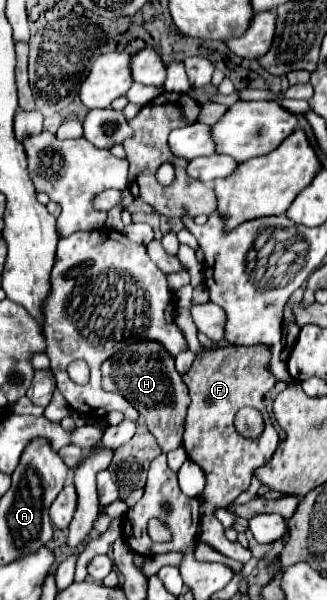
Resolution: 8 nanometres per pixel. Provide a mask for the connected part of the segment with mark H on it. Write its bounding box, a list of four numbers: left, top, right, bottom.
[101,342,191,454]

